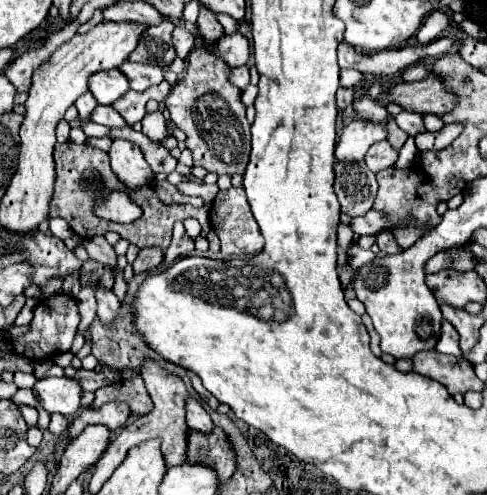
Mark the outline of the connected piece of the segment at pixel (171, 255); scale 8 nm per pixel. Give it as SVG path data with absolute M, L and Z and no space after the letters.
M177 222L175 228L173 228L173 240L171 240L171 246L165 250L165 258L163 258L163 264L169 266L171 262L179 260L183 254L193 254L195 246L193 246L193 240L185 234L185 228L183 228L183 222Z

